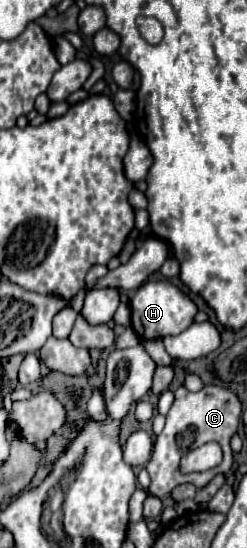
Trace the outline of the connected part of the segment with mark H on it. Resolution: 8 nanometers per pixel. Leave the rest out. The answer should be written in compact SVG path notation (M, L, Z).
M168 280L142 284L136 290L136 296L132 298L130 306L132 306L132 328L140 336L140 340L160 340L172 334L180 334L192 324L196 314L196 304Z

